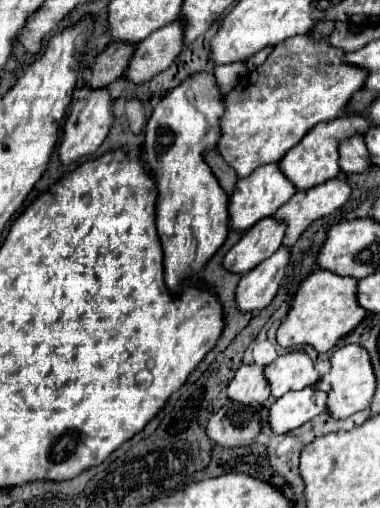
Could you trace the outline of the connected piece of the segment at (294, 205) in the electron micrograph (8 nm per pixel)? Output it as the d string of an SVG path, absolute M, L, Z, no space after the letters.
M342 176L332 178L322 186L314 186L314 190L298 190L274 214L278 220L284 220L288 224L282 244L292 246L314 220L342 208L344 202L350 198L350 194L352 188Z

